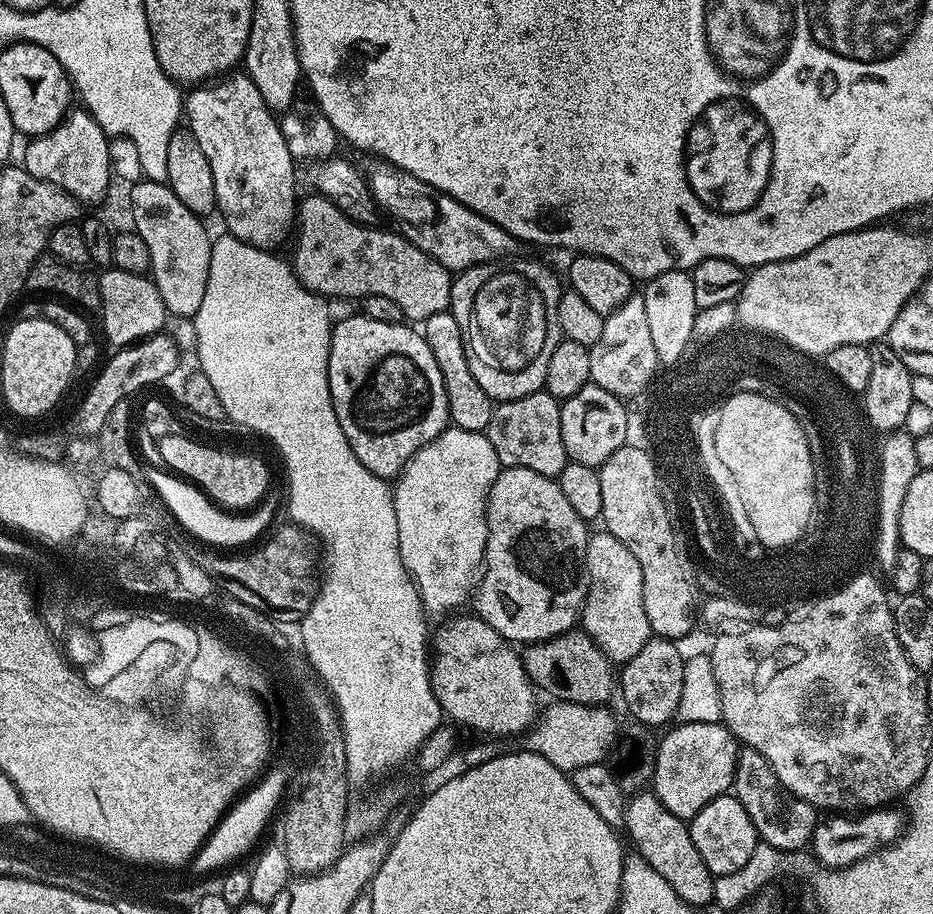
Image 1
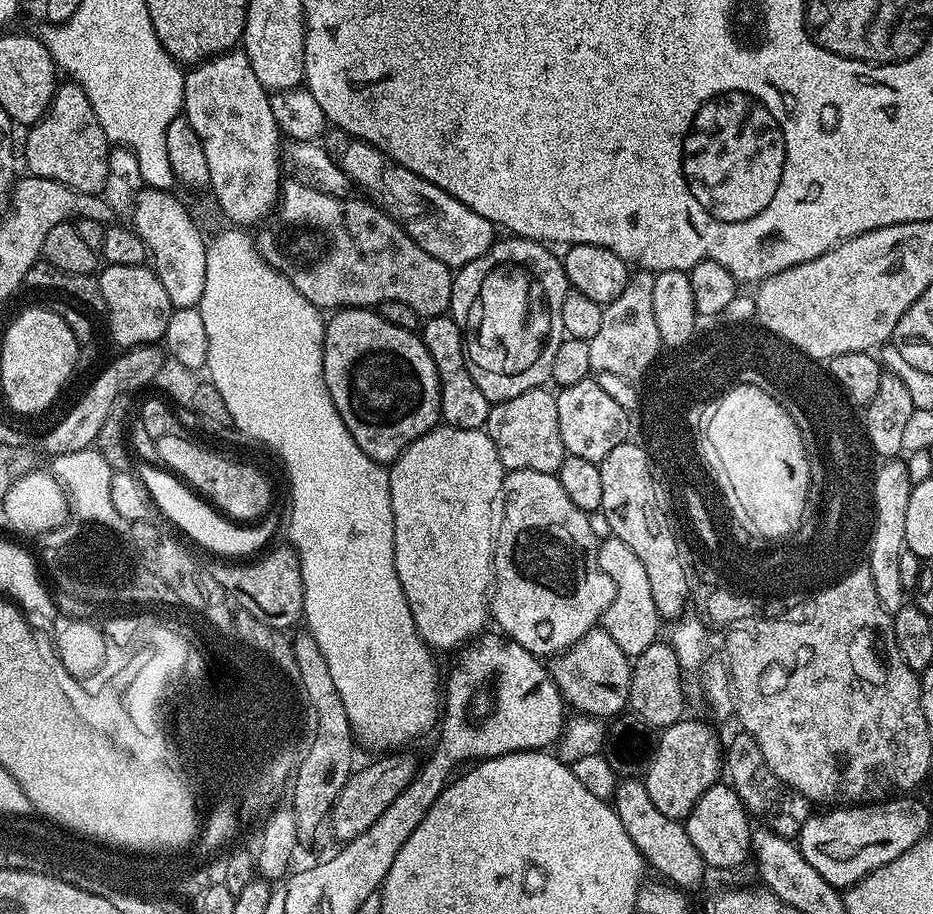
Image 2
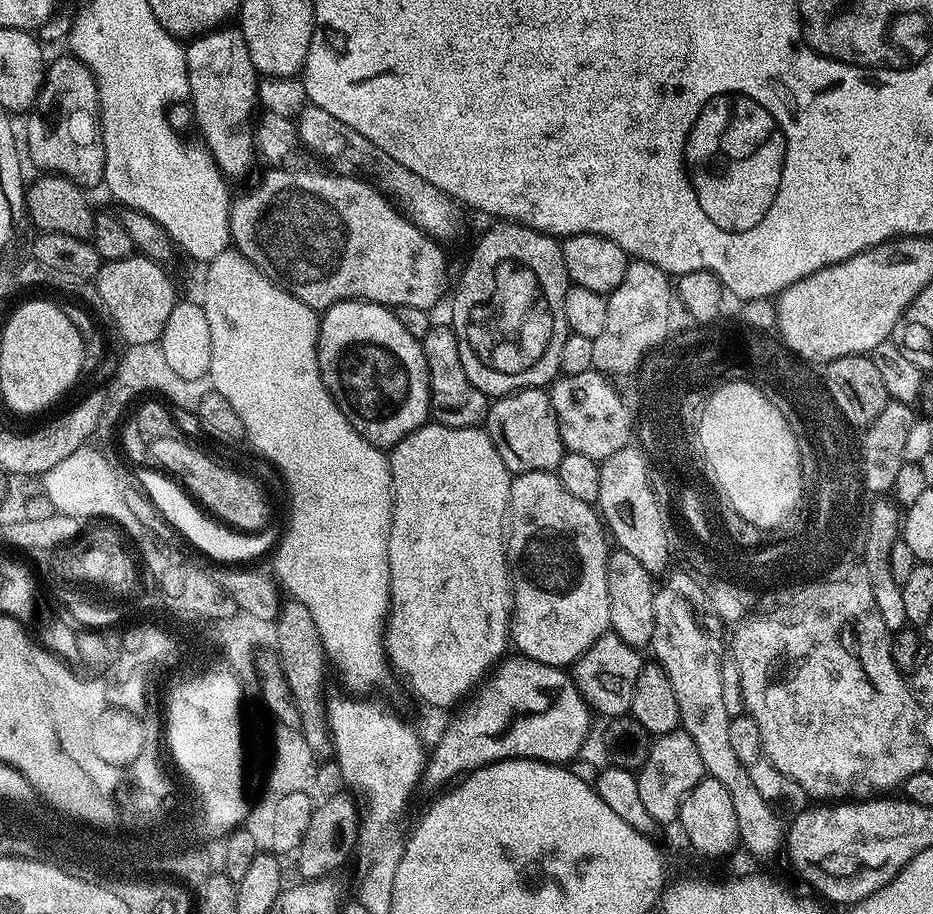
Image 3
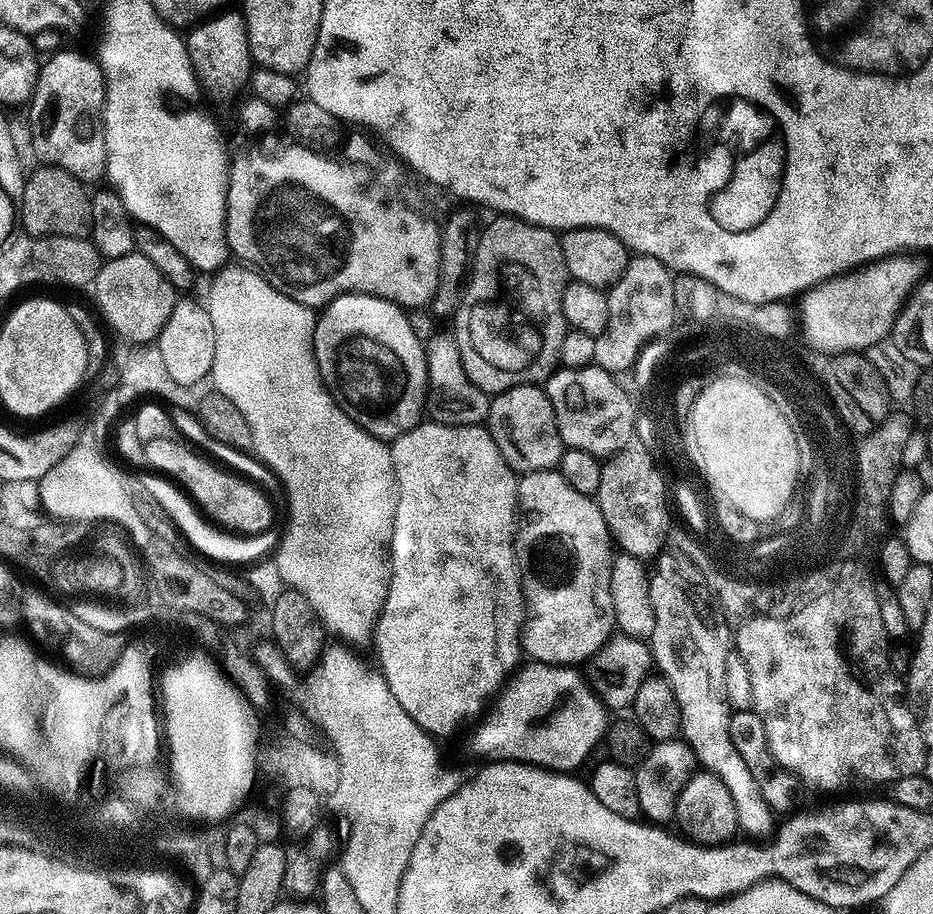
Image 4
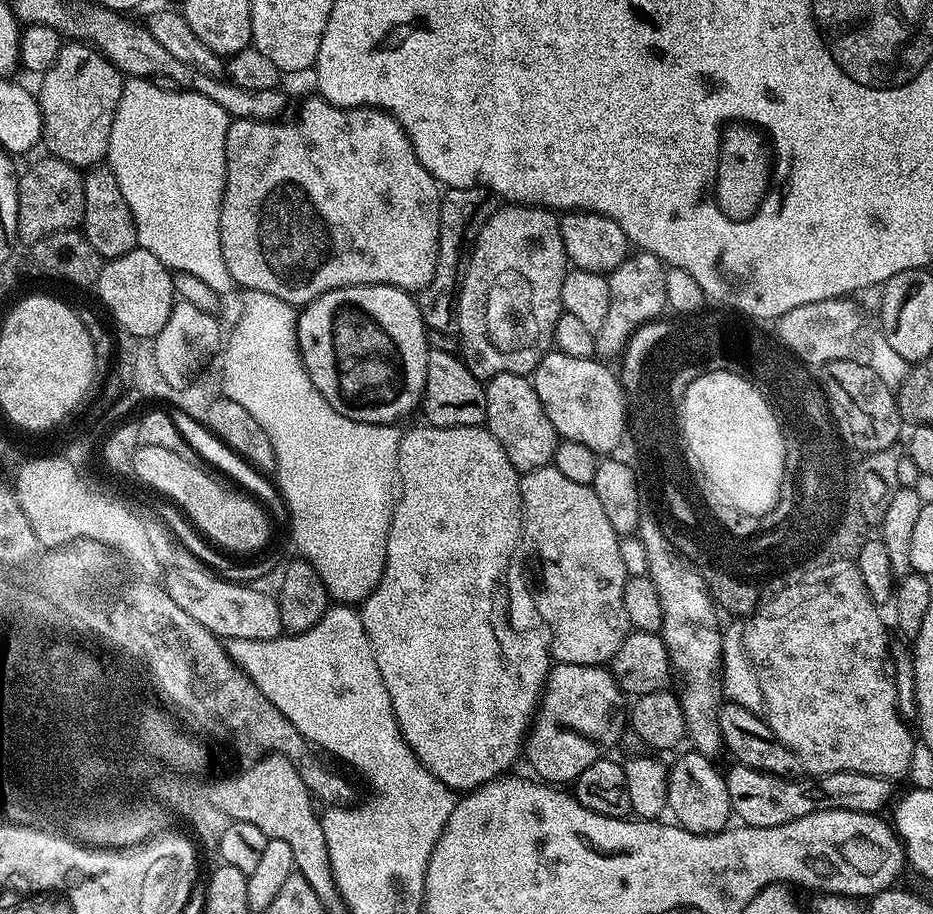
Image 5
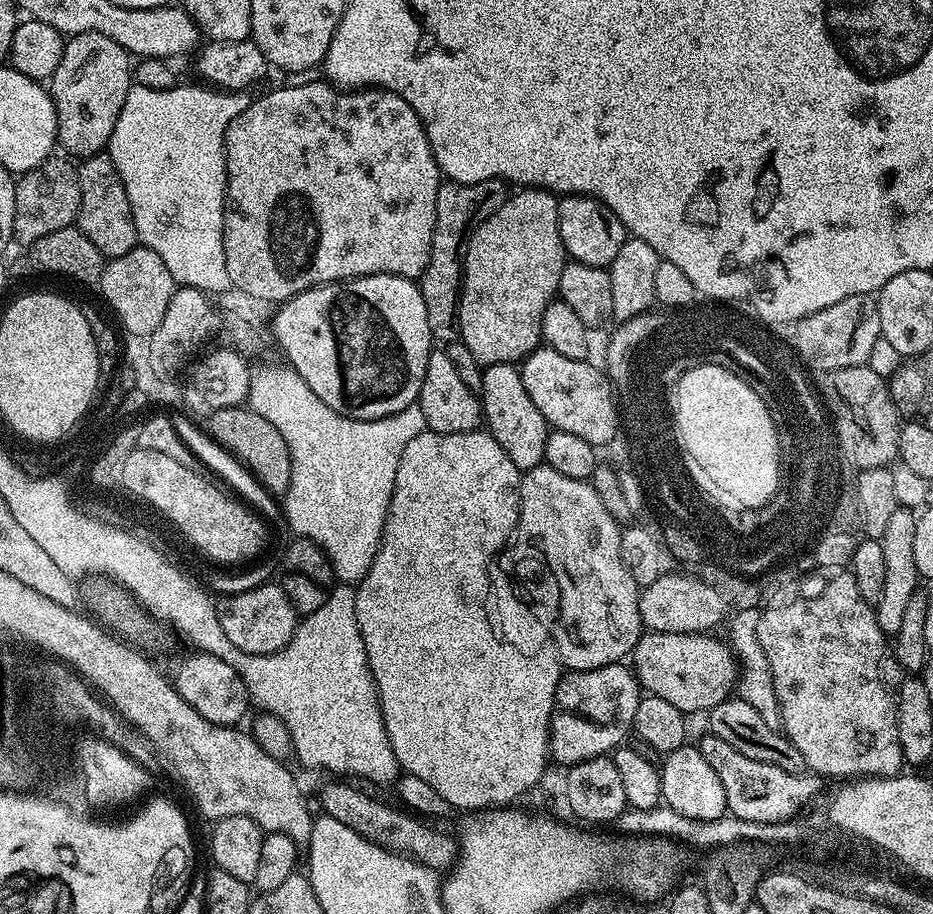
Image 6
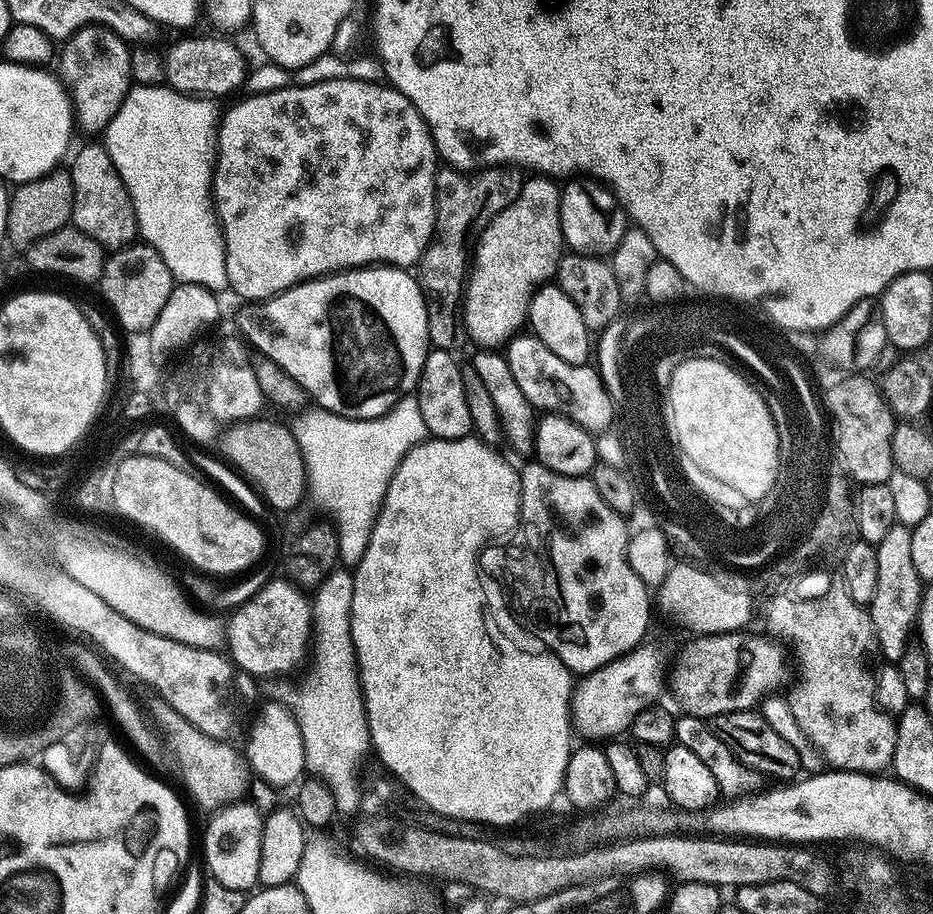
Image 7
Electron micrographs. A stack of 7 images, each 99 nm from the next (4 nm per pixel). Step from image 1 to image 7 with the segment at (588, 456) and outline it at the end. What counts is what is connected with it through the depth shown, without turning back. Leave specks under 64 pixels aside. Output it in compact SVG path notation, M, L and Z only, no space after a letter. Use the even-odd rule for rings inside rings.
M513 335L508 340L506 355L518 387L522 389L522 394L526 394L533 408L555 410L593 434L600 434L603 428L611 429L616 416L615 406L599 371L591 363L562 362L562 358L558 358L558 354L554 354L554 350L550 350L550 346L542 343L537 336L522 335Z

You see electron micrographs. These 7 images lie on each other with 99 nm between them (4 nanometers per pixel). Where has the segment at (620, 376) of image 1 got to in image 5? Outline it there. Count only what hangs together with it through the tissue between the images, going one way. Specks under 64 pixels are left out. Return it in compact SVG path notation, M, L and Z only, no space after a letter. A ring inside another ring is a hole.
M639 250L633 251L630 255L625 258L622 262L622 266L618 266L616 269L611 272L608 276L608 285L610 286L610 306L606 313L606 318L602 321L602 326L598 326L598 330L594 333L596 338L596 356L600 358L608 358L604 356L616 356L619 357L623 353L624 349L627 347L630 342L632 335L642 327L644 324L649 324L653 320L660 318L665 315L666 309L668 308L668 299L666 298L666 278L664 277L666 271L666 265L663 260L659 260L654 254L649 252L641 252Z

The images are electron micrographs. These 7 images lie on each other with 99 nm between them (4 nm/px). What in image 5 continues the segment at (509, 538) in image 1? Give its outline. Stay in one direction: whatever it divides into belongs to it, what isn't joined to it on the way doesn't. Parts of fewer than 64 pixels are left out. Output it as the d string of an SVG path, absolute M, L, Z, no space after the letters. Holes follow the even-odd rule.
M554 467L526 472L520 478L520 497L524 507L523 539L536 555L536 568L540 577L534 580L536 609L552 632L551 655L562 664L594 664L604 666L622 646L630 625L626 618L626 606L622 602L624 587L630 569L624 565L624 552L620 549L621 537L610 526L602 502L590 484L574 482L558 474Z

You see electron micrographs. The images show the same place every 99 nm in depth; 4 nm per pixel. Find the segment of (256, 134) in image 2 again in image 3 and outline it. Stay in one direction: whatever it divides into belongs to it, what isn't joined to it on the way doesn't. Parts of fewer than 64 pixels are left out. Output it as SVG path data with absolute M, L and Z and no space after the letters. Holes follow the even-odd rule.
M232 26L197 36L187 45L186 59L186 89L192 95L194 124L204 135L206 151L225 177L246 175L252 168L252 159L258 156L254 114L252 118L252 111L258 108L258 73L250 62L244 36Z

